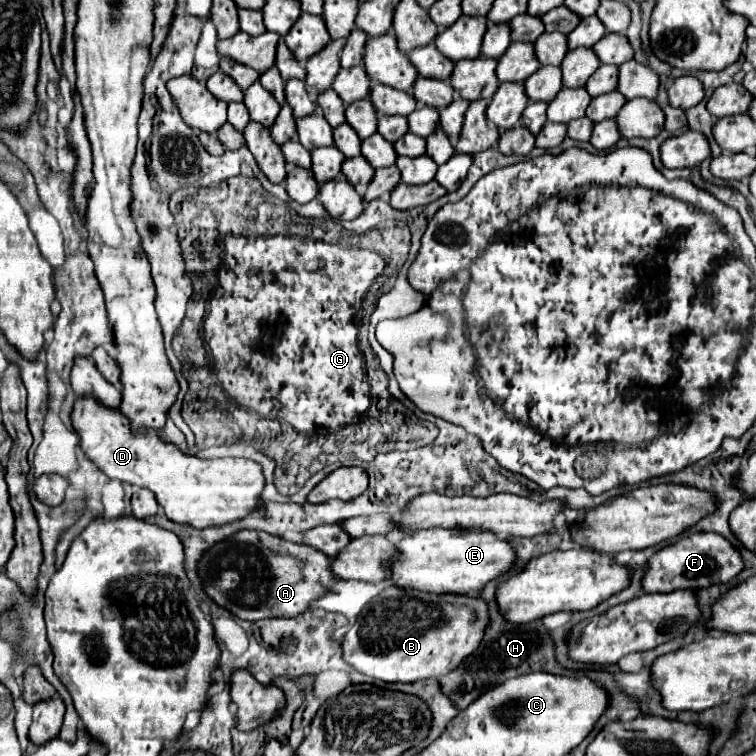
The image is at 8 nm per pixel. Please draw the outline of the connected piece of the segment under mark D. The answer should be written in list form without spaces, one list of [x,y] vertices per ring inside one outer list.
[[[78,398],[76,406],[72,410],[72,426],[76,434],[80,436],[80,448],[88,458],[108,476],[116,478],[126,484],[148,488],[156,494],[156,502],[162,506],[164,514],[178,524],[192,524],[192,526],[214,526],[214,524],[226,524],[232,520],[238,520],[246,516],[252,508],[260,504],[258,496],[264,488],[264,476],[260,464],[246,460],[246,458],[214,458],[204,460],[196,456],[186,456],[178,446],[164,442],[154,430],[150,428],[138,428],[132,430],[132,424],[126,416],[122,416],[120,410],[100,410],[92,398]]]

